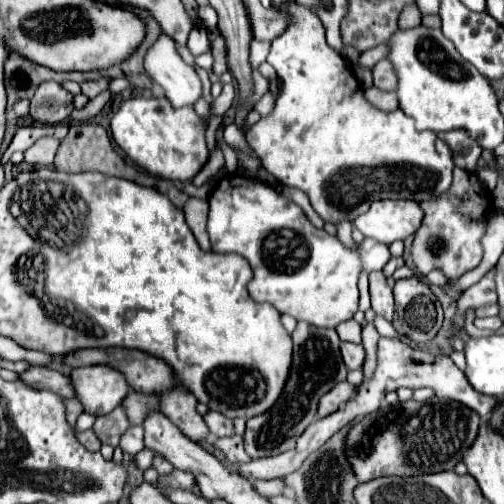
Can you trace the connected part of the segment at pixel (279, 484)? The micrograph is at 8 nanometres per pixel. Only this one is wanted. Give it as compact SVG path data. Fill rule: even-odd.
M278 478L278 480L268 480L268 482L260 482L260 480L258 480L258 482L252 482L252 484L254 484L254 488L260 490L262 496L268 496L268 498L270 498L270 496L284 494L286 488L288 488L288 486L284 484L284 480L280 480L280 478Z

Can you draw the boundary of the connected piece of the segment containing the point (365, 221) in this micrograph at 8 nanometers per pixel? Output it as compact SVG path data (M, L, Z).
M376 200L370 210L354 220L366 238L374 238L382 244L404 240L412 236L422 222L422 210L414 200Z

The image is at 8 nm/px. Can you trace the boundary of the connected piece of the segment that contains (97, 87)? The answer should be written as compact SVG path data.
M100 78L98 82L82 82L80 88L82 88L82 92L84 92L88 98L94 98L94 96L98 96L100 92L104 92L104 90L108 88L108 80L106 80L106 78Z

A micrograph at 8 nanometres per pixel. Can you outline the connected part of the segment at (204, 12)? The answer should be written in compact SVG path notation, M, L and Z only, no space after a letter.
M210 6L200 8L198 14L200 14L200 22L202 22L204 28L212 28L212 26L216 26L216 12L214 12Z

